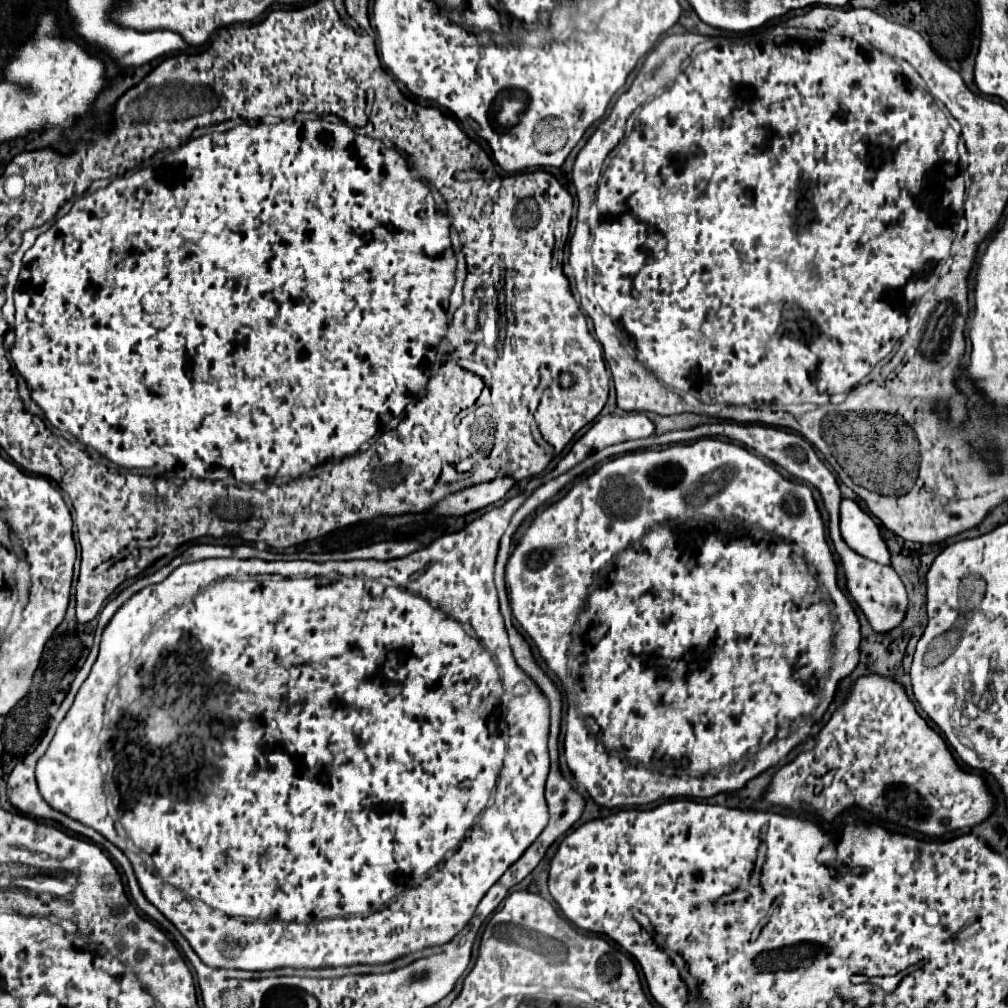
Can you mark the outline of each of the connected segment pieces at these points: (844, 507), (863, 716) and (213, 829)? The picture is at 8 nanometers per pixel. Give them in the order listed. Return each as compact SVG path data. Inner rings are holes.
M844 499L840 505L840 529L844 541L856 553L880 565L890 565L890 551L878 525L854 499Z
M866 675L854 683L852 695L822 727L814 749L800 753L792 763L784 765L774 775L770 787L764 793L764 801L790 807L793 814L800 809L810 809L820 813L824 821L832 821L844 809L858 805L874 815L880 815L882 821L892 823L898 829L904 827L926 837L936 837L938 825L944 825L946 831L974 827L982 823L994 809L994 799L988 793L984 779L972 771L960 769L944 739L916 713L914 703L908 699L904 687L880 675ZM830 773L832 781L824 787L824 777ZM816 797L822 799L822 809L816 809Z
M644 413L600 417L572 445L572 449L558 461L558 465L544 477L534 477L528 483L526 491L508 499L504 505L486 511L482 517L468 523L462 531L442 535L428 547L422 547L400 559L328 563L206 559L180 565L162 583L150 585L136 593L130 601L126 601L126 605L118 609L110 625L104 629L100 655L92 667L92 673L80 687L76 701L62 725L58 727L46 755L36 765L36 779L42 797L54 809L96 829L110 843L126 853L126 857L134 865L138 883L146 899L178 927L178 931L188 939L196 955L210 967L266 971L280 967L338 967L356 963L388 963L418 949L448 943L466 927L486 891L504 875L504 871L512 863L522 857L522 853L536 841L536 837L548 823L548 807L544 801L544 783L550 765L546 747L548 705L542 693L534 689L534 683L526 677L526 673L522 673L522 669L514 665L506 629L502 625L502 615L498 613L494 561L500 537L506 531L514 509L518 509L518 505L522 505L522 501L538 485L558 477L566 469L572 469L578 461L586 459L586 455L598 449L630 439L650 437L654 435L654 429L654 423ZM258 573L282 573L282 577L270 575L270 579L252 579ZM360 577L390 577L402 589L396 589L394 585L386 587L378 579ZM460 621L468 623L474 629L476 639L464 631Z

